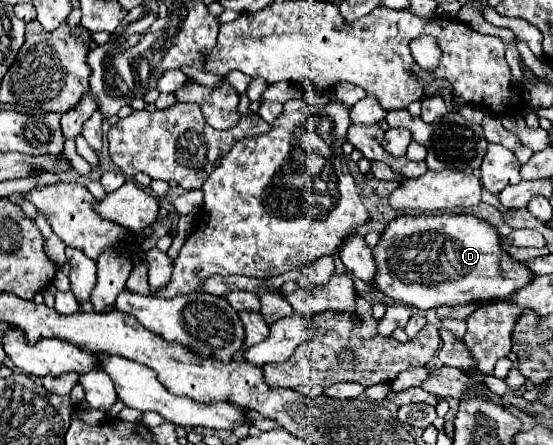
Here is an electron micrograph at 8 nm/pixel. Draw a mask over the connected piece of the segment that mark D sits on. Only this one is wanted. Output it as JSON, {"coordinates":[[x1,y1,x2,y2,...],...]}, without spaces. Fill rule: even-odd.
{"coordinates":[[399,215,381,233,373,249,377,275,373,287,383,295,427,311,441,305,465,305,489,299,503,299,517,293,533,279,533,273,521,263,511,259,499,243,497,229,475,215]]}

